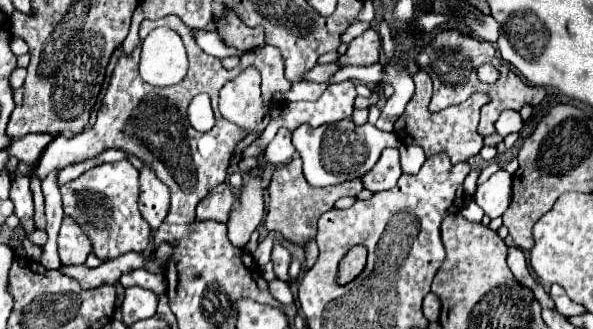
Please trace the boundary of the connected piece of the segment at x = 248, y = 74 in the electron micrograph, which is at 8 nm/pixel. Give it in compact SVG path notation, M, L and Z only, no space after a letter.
M246 68L224 84L218 98L218 110L226 120L238 124L248 134L262 134L270 116L260 96L260 72L256 68Z

